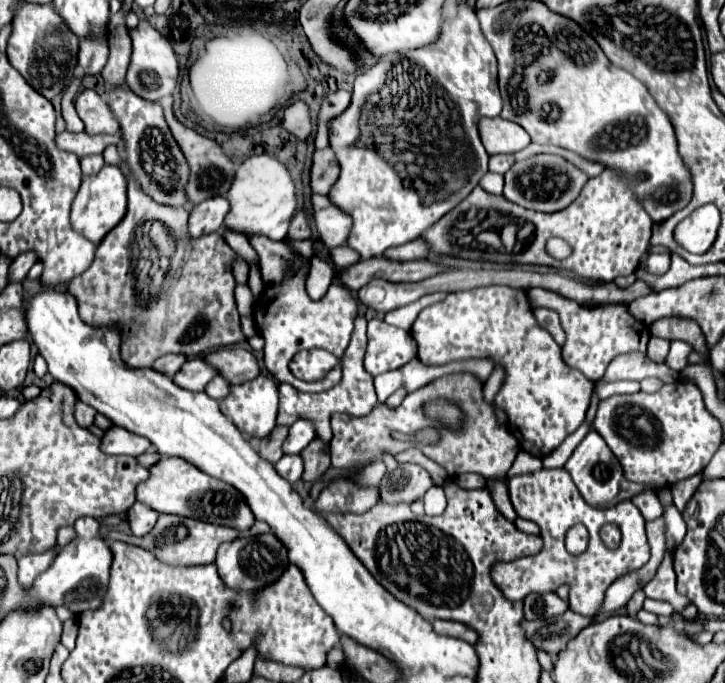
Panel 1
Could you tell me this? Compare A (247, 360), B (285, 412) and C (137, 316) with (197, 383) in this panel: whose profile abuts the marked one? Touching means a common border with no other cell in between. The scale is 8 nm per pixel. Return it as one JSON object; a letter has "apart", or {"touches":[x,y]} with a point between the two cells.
{"A":{"touches":[211,365]},"B":"apart","C":{"touches":[194,357]}}

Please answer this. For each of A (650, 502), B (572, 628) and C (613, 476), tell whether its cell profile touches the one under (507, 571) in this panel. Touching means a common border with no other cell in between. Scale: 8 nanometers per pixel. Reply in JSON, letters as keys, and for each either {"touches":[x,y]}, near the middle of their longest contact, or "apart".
{"A":{"touches":[639,511]},"B":{"touches":[576,612]},"C":{"touches":[587,501]}}

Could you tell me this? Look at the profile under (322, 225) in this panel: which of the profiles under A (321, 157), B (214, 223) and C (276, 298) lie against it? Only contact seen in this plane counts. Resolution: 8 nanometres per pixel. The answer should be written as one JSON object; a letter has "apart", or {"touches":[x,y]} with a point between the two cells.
{"A":{"touches":[320,194]},"B":"apart","C":"apart"}

